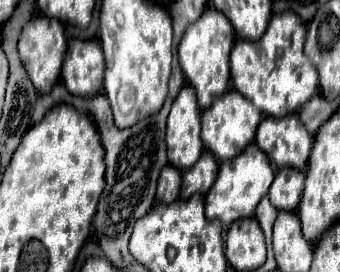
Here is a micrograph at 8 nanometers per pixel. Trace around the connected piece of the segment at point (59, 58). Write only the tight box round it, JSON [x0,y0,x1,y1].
[19,16,67,94]

